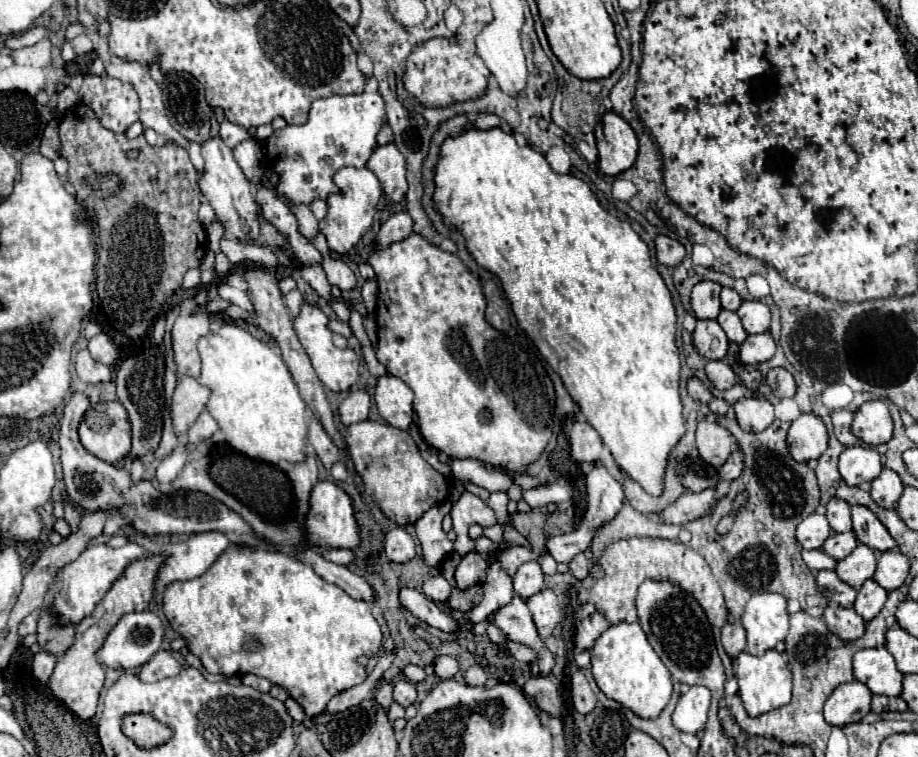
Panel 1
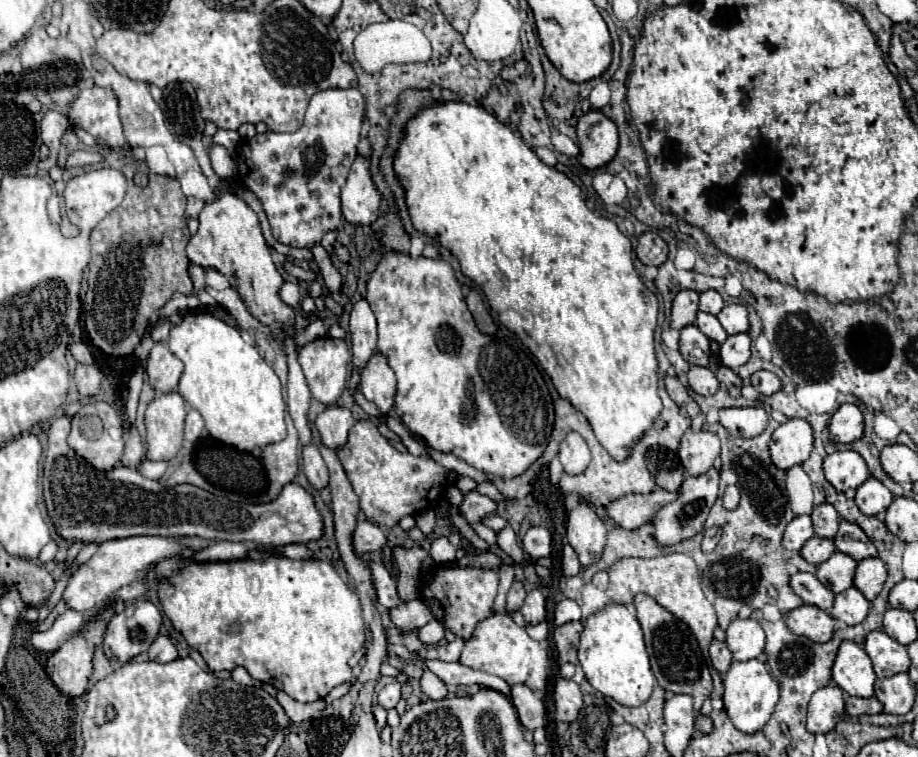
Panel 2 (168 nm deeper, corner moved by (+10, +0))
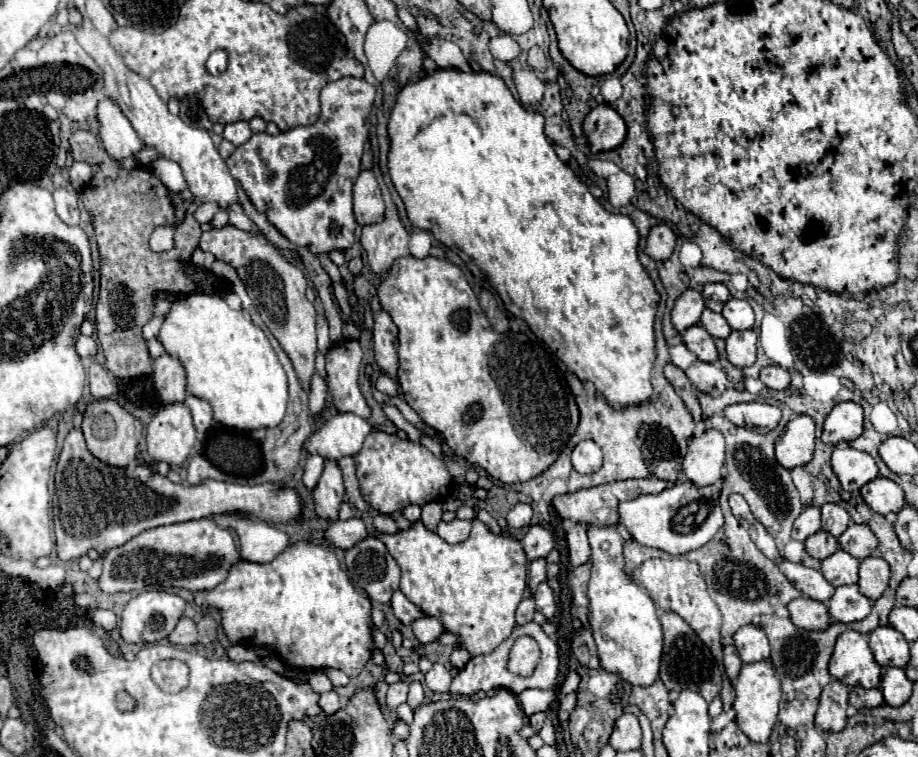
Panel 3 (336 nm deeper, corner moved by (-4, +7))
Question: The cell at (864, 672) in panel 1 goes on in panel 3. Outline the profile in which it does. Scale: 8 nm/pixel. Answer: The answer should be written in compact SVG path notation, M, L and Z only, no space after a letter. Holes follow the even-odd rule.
M844 631L838 637L828 671L848 687L860 685L864 689L876 689L882 679L882 667L874 659L866 635L856 631Z

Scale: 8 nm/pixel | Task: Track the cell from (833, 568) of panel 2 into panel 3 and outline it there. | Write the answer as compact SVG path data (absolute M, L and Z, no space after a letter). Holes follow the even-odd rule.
M838 549L834 555L826 557L820 567L824 577L834 587L858 583L858 569L860 569L860 561L856 557L852 557L850 553L846 553L844 549Z

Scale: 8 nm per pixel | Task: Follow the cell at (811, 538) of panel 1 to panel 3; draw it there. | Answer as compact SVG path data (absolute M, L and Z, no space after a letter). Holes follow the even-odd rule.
M806 507L800 513L800 517L794 521L792 539L806 541L810 535L818 533L820 529L822 529L822 525L820 525L820 507Z

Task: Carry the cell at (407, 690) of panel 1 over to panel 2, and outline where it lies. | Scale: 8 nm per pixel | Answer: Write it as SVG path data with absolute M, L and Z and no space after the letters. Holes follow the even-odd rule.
M398 680L386 684L386 686L378 692L378 704L380 704L384 710L396 708L398 700L400 700L400 682L398 682Z

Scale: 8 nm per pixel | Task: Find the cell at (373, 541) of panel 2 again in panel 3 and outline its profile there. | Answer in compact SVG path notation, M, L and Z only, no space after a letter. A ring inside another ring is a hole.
M352 517L348 521L340 521L338 519L326 531L326 539L332 545L344 549L344 551L352 549L356 543L364 541L366 537L370 537L370 531L368 531L366 523L362 519L358 519L358 517Z

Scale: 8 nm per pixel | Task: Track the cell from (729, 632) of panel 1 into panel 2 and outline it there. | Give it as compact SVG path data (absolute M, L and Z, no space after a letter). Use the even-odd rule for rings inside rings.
M712 642L710 644L710 660L712 660L712 666L724 674L732 662L732 652L726 648L726 642Z

